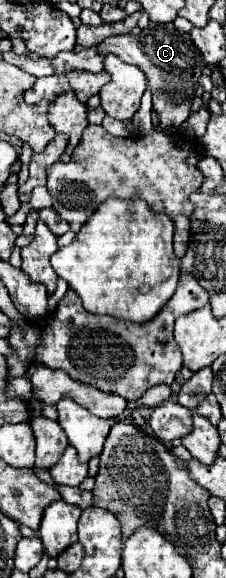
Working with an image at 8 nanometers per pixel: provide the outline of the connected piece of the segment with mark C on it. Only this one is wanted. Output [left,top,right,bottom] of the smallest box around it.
[98,22,206,130]

